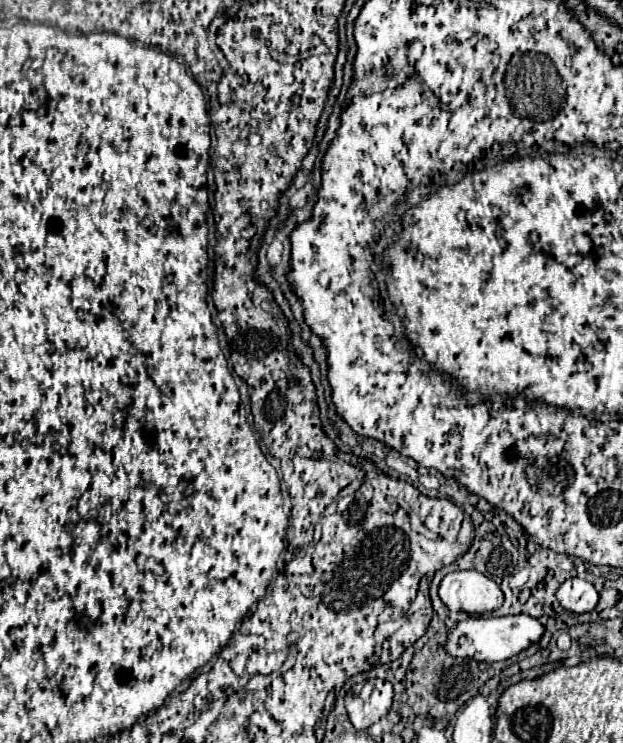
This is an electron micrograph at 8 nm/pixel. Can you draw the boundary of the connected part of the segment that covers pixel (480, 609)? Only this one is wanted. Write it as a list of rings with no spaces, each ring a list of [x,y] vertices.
[[[479,571],[447,573],[439,585],[439,597],[451,611],[485,615],[503,605],[499,585]]]

